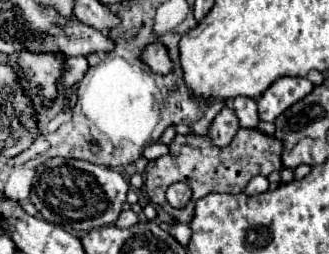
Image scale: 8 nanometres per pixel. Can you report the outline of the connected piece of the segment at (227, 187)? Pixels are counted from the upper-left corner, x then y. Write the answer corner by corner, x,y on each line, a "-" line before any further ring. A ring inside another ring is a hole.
239,129
235,139
227,147
217,147
209,137
201,137
201,135
193,135
193,133
175,135
169,145
169,153
163,155
161,159
157,159
155,163
151,163
147,179
145,179
145,189
147,189
147,195
153,205
163,207
163,211
167,211
179,223
189,225
189,221
195,215
195,203
199,199
203,199
205,195
209,195
209,193
237,195
243,191
243,187
249,183
251,177
269,173
269,169
279,171
281,167
283,167
281,141
275,137
263,135
257,129
-
177,181
183,181
193,189
193,197
187,203
187,207
183,207
183,209
169,207
169,203
165,199
167,187

